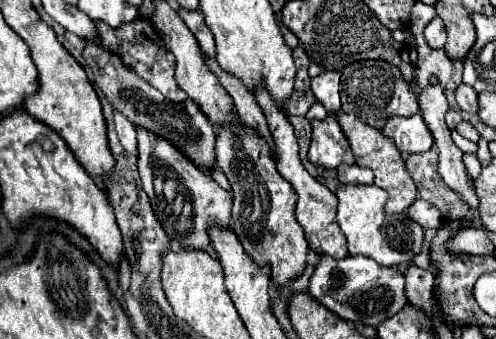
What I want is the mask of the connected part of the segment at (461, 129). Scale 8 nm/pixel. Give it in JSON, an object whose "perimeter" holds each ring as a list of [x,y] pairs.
{"perimeter":[[[460,121],[458,125],[456,125],[456,131],[462,135],[462,137],[466,137],[468,141],[478,141],[480,139],[480,135],[478,135],[478,131],[468,123],[468,121]]]}

